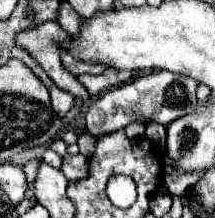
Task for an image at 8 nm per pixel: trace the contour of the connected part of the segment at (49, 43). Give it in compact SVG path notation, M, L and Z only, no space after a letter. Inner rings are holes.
M52 20L46 24L38 24L34 28L28 28L26 32L18 32L16 36L18 48L26 50L36 60L36 64L54 80L58 88L70 92L80 100L88 100L86 88L82 88L78 78L66 72L66 68L60 62L60 54L62 54L60 44L66 42L68 38L70 36L60 28L60 24Z

